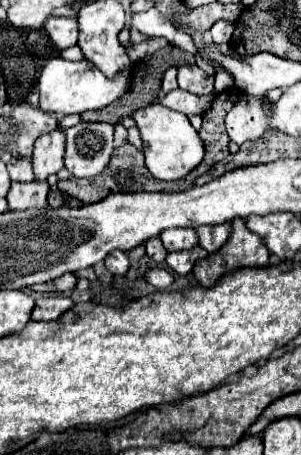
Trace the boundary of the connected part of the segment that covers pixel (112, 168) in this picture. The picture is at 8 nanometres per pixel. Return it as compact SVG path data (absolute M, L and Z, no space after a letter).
M123 144L121 148L115 148L111 154L111 162L107 164L107 168L97 174L95 178L69 178L69 180L59 180L57 186L61 192L77 198L79 202L99 202L101 198L113 194L113 192L141 192L141 190L149 190L149 186L153 184L153 176L149 174L147 166L145 166L145 158L143 152L139 152L133 144Z

